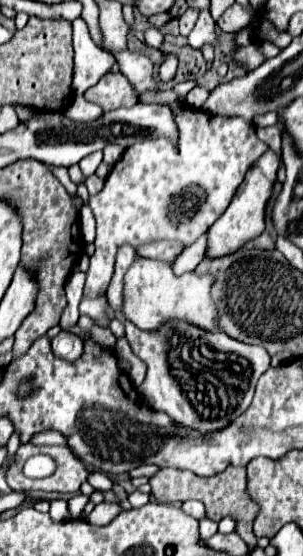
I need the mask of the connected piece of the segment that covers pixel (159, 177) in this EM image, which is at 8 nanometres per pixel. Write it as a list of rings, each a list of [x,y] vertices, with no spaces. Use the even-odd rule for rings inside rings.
[[[173,102],[171,108],[175,108],[179,120],[179,132],[181,132],[179,146],[173,148],[173,144],[163,138],[143,140],[129,146],[123,158],[113,166],[111,174],[107,176],[103,190],[95,196],[89,196],[89,206],[97,220],[97,238],[95,238],[95,254],[91,256],[85,292],[83,292],[83,296],[87,298],[97,298],[101,292],[107,290],[115,272],[115,256],[121,244],[139,248],[143,244],[159,240],[179,240],[183,248],[191,246],[225,212],[251,164],[269,150],[269,146],[255,136],[255,126],[251,126],[243,118],[211,116],[203,110],[195,110],[189,106],[183,108],[177,102]]]

